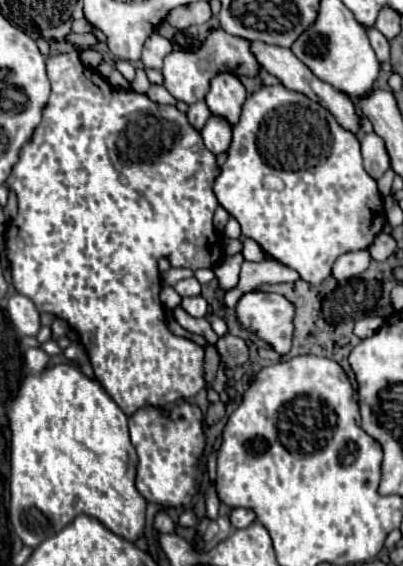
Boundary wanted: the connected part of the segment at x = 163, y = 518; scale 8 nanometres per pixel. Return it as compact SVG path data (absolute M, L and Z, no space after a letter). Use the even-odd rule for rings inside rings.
M158 512L154 518L154 526L160 534L172 534L176 530L176 524L172 522L172 518L166 512Z

